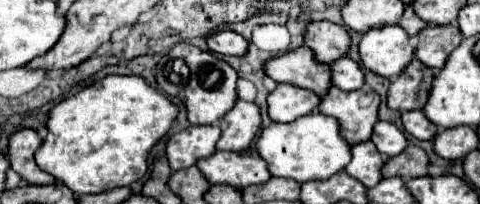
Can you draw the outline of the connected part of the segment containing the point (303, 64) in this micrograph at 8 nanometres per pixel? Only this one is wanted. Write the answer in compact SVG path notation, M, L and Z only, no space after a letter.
M301 46L283 56L271 58L265 64L265 74L277 82L287 82L299 88L309 88L319 96L325 96L331 84L331 66L317 62L311 48Z

